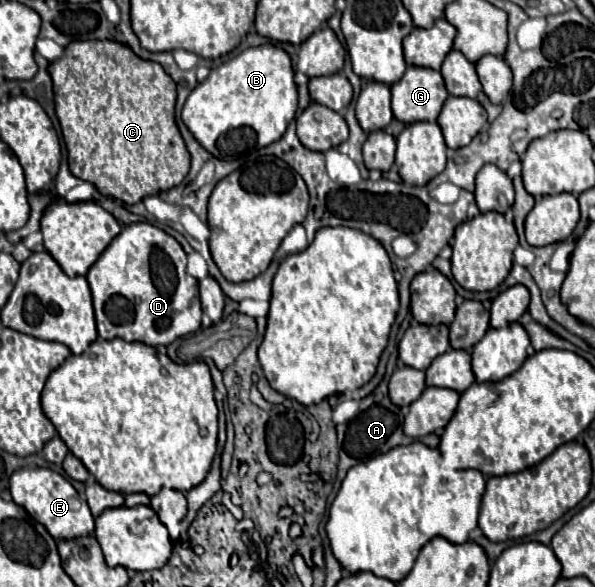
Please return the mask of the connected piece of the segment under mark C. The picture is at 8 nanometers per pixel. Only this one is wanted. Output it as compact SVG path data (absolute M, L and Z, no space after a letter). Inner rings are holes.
M73 41L65 47L65 53L61 59L49 63L49 75L53 79L53 89L55 89L55 113L59 117L59 125L61 125L61 133L63 133L63 141L65 141L65 147L67 147L67 155L69 155L69 171L83 179L83 181L89 181L97 187L97 191L101 195L107 195L107 197L115 197L119 199L121 203L125 205L133 205L133 203L139 203L143 197L147 195L157 195L161 191L169 191L171 187L179 185L185 175L189 173L189 151L185 149L185 143L181 139L181 133L175 125L175 83L173 79L165 73L165 69L155 63L155 61L145 61L141 57L137 57L127 45L121 45L117 41Z

